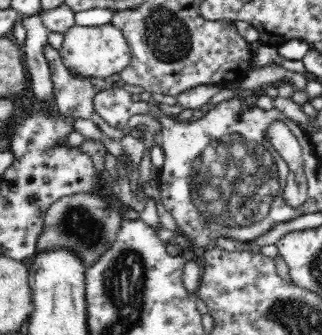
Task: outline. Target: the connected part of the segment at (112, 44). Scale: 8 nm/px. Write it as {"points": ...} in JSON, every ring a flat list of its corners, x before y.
{"points":[[111,23,103,24,103,26,71,26,67,29,67,34,64,34,63,48,60,55,63,63,68,68,74,68,76,72,85,77,103,78,110,77,112,74,120,73,131,61,132,55,129,49,127,40,124,38,122,30,112,26]]}

